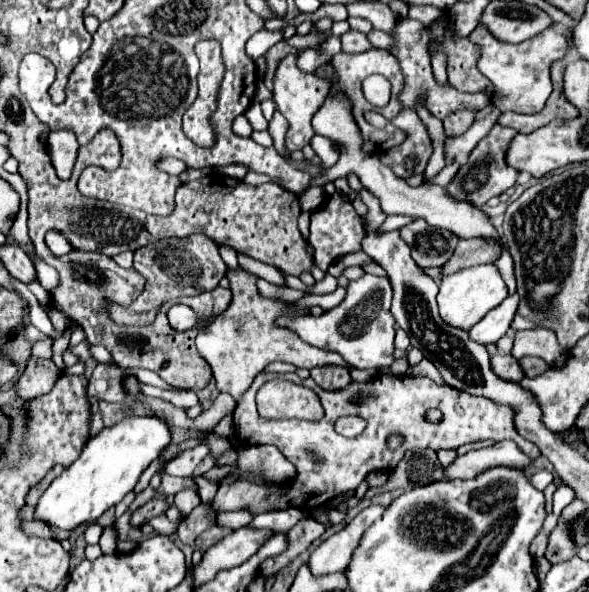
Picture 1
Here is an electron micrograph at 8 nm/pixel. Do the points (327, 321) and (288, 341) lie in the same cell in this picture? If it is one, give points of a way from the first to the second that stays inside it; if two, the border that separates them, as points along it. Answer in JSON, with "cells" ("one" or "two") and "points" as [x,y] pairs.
{"cells":"two","points":[[310,315],[283,315],[279,319],[275,319],[275,325],[278,328],[292,329],[292,332],[297,332],[304,342],[316,348],[331,351]]}

